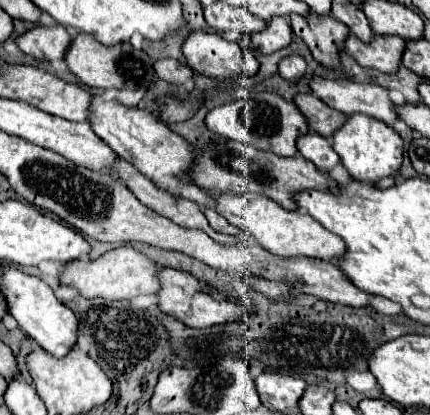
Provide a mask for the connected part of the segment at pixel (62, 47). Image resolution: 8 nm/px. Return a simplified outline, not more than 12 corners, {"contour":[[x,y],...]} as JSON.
{"contour":[[34,26],[16,46],[38,60],[62,60],[70,46],[64,26]]}

